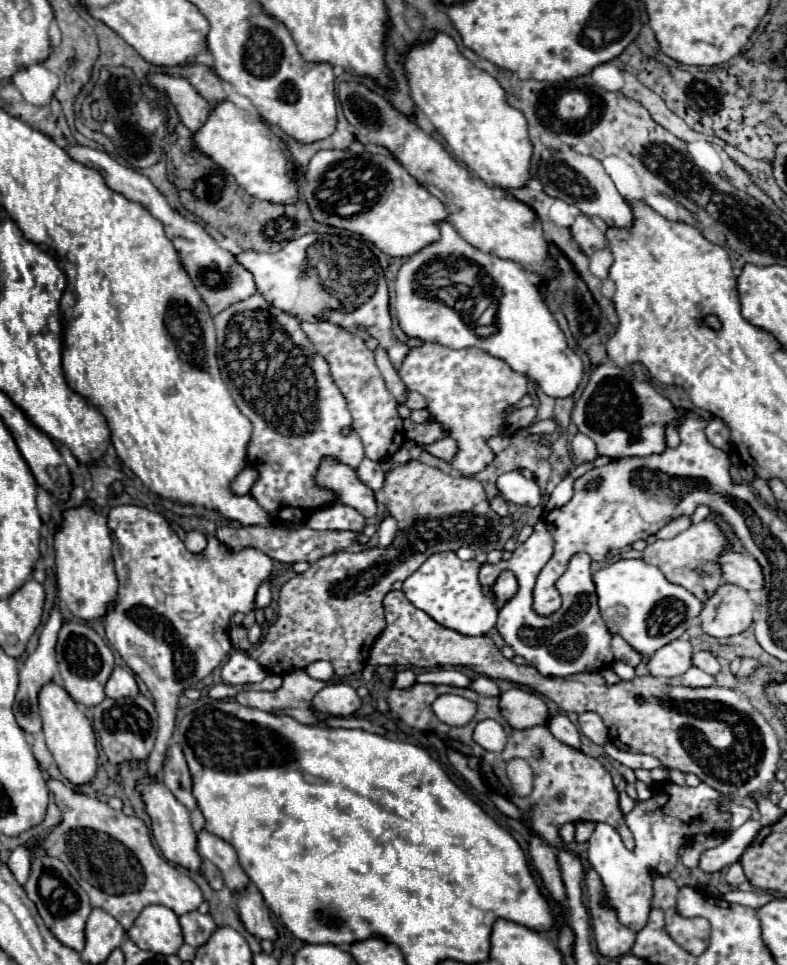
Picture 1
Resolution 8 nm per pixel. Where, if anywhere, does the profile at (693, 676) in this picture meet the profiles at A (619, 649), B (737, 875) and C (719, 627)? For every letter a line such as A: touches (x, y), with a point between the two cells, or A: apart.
A: apart
B: apart
C: apart

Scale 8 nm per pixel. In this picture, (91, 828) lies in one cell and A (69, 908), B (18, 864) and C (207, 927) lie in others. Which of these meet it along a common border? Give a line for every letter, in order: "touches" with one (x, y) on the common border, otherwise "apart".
A: touches (70, 873)
B: touches (31, 849)
C: touches (188, 912)

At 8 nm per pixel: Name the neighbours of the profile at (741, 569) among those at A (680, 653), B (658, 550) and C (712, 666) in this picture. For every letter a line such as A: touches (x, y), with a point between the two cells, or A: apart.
A: apart
B: touches (719, 565)
C: apart

